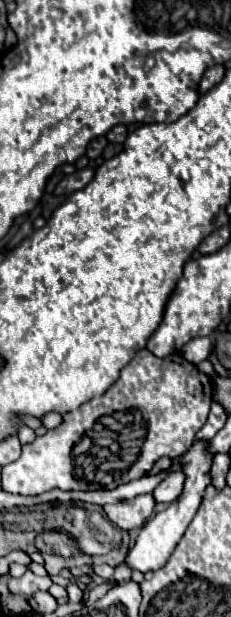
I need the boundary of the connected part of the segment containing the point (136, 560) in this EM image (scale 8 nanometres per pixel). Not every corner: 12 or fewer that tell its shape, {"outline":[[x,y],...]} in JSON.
{"outline":[[209,440],[177,458],[181,496],[149,518],[127,554],[133,570],[169,560],[211,484]]}

